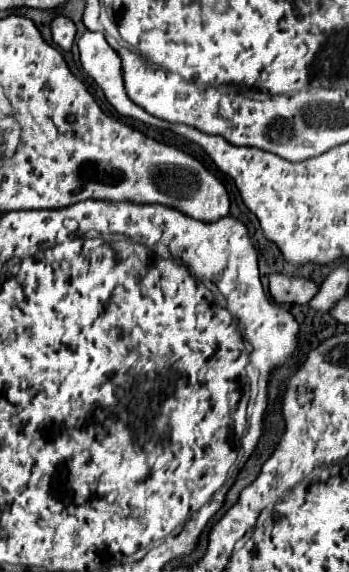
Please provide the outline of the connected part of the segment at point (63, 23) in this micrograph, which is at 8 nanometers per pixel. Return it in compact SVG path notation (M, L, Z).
M55 17L53 23L51 23L51 31L53 31L53 41L63 49L63 51L69 51L73 41L75 41L75 25L69 17Z

